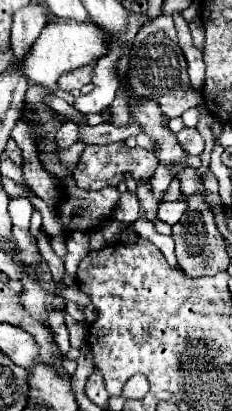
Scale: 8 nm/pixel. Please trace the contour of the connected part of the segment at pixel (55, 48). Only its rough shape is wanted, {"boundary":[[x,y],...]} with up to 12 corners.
{"boundary":[[56,18],[18,62],[30,86],[64,98],[64,72],[108,54],[92,20]]}

